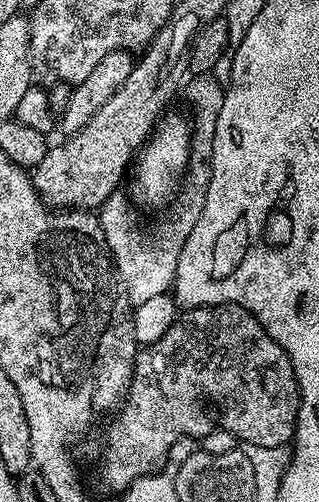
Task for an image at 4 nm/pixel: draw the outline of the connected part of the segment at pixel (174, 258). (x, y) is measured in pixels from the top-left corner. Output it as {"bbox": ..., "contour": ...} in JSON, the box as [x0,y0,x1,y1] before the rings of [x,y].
{"bbox":[99,75,225,307],"contour":[[[213,75],[194,76],[188,82],[188,89],[189,105],[193,108],[189,164],[183,173],[183,180],[176,194],[177,202],[173,205],[173,214],[170,215],[169,221],[161,221],[150,233],[144,233],[137,226],[137,221],[129,210],[129,201],[121,191],[111,194],[99,210],[101,230],[105,233],[109,250],[113,253],[113,264],[117,266],[117,272],[120,273],[121,281],[125,284],[129,296],[130,306],[133,307],[147,303],[147,299],[152,299],[154,295],[163,295],[172,290],[181,248],[187,235],[191,235],[191,227],[195,227],[199,219],[207,195],[207,187],[211,179],[209,161],[213,158],[215,123],[219,119],[219,107],[223,107],[225,89],[222,82]]]}

